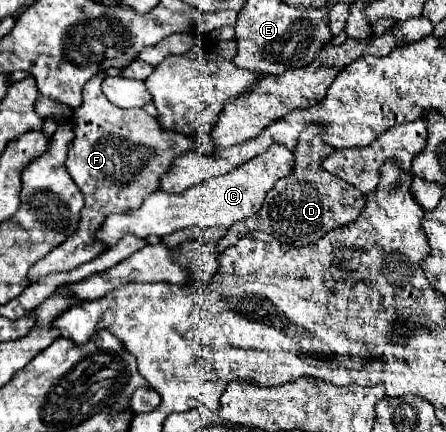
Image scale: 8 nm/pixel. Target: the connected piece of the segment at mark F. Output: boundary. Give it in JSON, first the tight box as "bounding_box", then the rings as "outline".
{"bounding_box":[31,71,197,283],"outline":[[[101,71],[83,87],[83,105],[73,111],[75,135],[67,151],[65,167],[85,197],[79,229],[63,245],[51,251],[45,261],[41,259],[35,263],[31,269],[33,283],[51,271],[71,271],[103,253],[105,247],[97,243],[95,235],[105,217],[141,207],[145,195],[159,189],[159,181],[167,171],[167,165],[171,165],[173,159],[183,151],[197,150],[194,140],[173,131],[163,131],[157,119],[149,117],[145,111],[123,111],[113,107],[113,103],[109,103],[101,91],[105,77],[105,71]]]}

